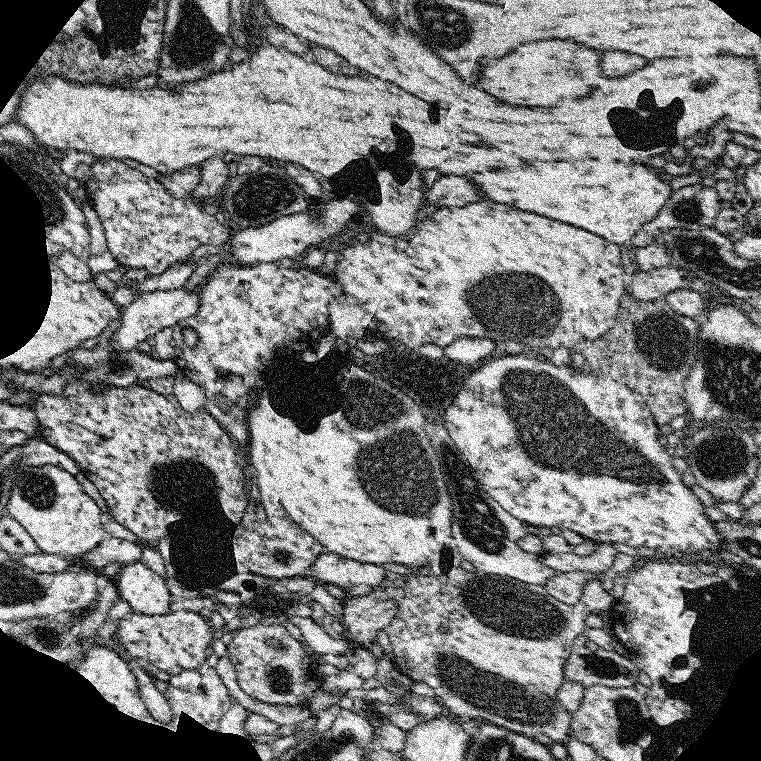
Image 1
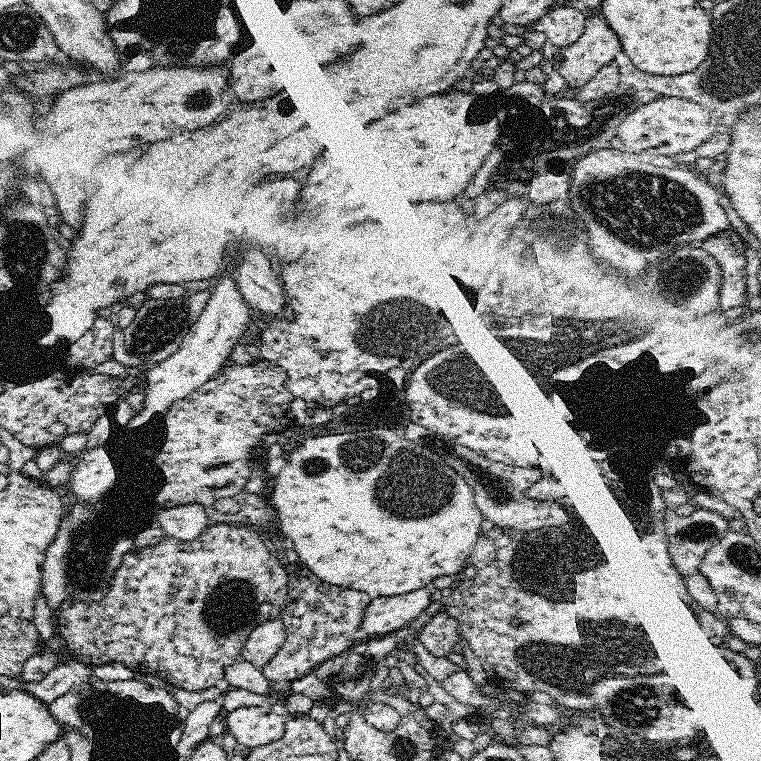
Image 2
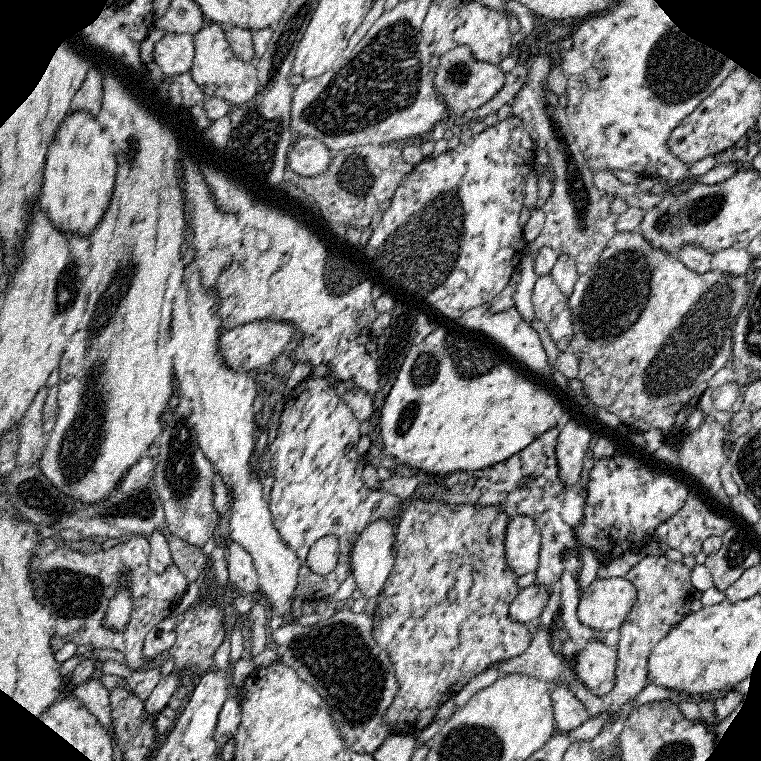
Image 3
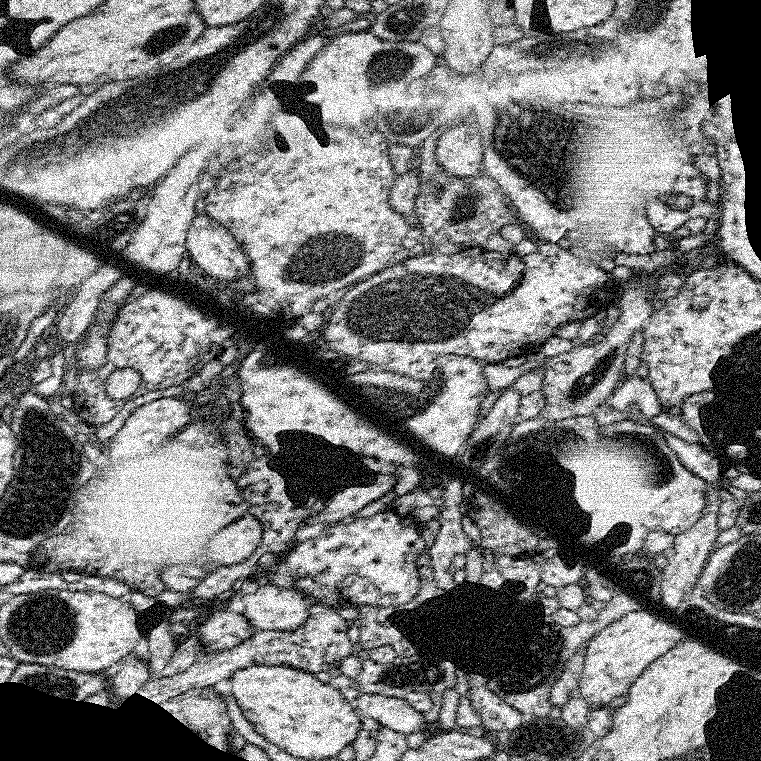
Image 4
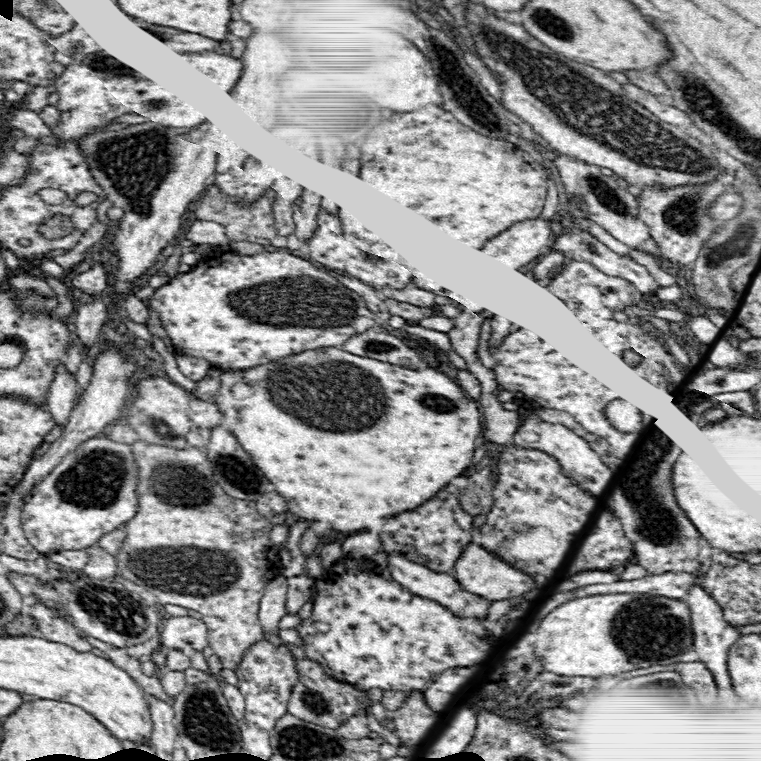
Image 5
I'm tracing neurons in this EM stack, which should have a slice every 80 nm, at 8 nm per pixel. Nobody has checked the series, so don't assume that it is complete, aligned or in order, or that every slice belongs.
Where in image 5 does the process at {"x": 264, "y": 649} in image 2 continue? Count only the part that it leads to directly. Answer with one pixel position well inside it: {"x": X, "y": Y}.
{"x": 476, "y": 571}

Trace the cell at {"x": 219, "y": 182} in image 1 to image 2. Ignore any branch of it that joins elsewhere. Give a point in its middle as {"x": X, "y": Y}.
{"x": 93, "y": 349}

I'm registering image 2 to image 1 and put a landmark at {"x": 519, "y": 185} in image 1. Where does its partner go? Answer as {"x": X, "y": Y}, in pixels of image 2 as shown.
{"x": 307, "y": 207}

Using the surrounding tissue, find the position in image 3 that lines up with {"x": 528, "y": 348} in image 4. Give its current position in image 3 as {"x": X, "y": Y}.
{"x": 516, "y": 248}

